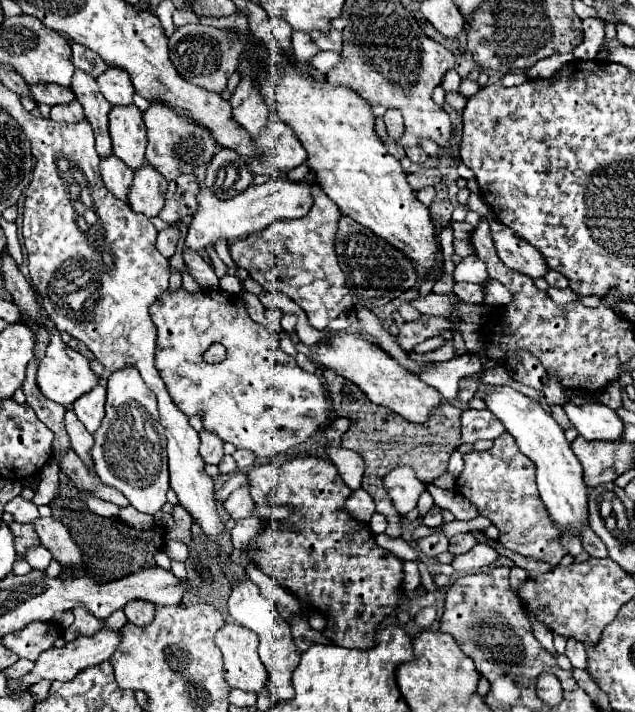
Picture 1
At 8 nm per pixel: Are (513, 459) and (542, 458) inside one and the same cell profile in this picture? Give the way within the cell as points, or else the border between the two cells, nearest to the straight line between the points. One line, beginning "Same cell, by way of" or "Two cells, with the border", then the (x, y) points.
Two cells, with the border (505, 432), (511, 435), (512, 441), (516, 442), (518, 449), (534, 463), (537, 488), (544, 505), (547, 507), (547, 513)

